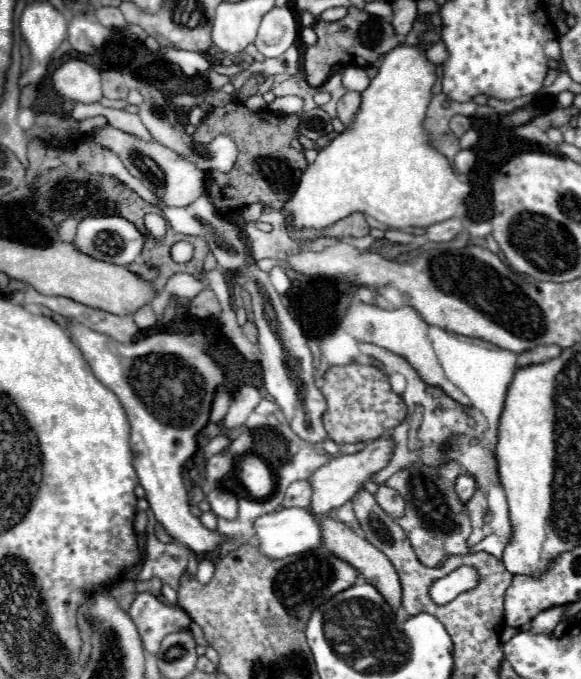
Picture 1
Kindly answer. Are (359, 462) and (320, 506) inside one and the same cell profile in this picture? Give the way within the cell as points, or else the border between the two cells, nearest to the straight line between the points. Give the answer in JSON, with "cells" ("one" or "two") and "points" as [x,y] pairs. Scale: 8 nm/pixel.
{"cells":"one","points":[[338,483]]}

